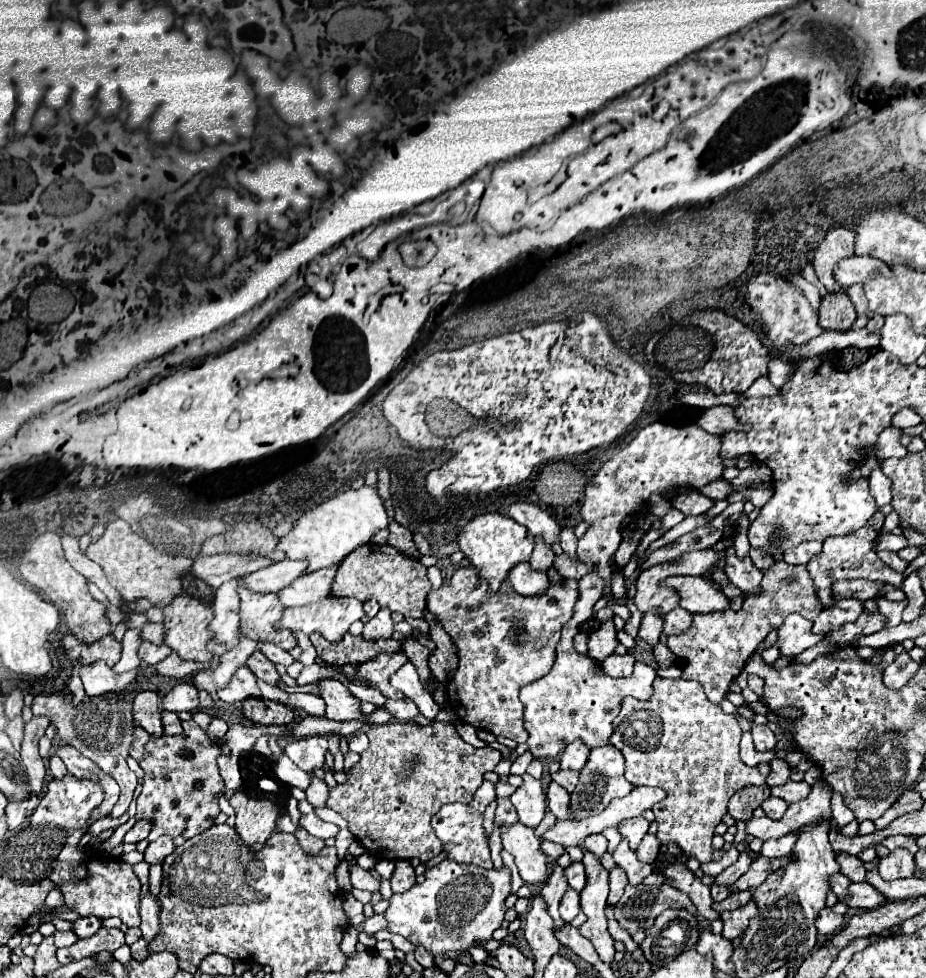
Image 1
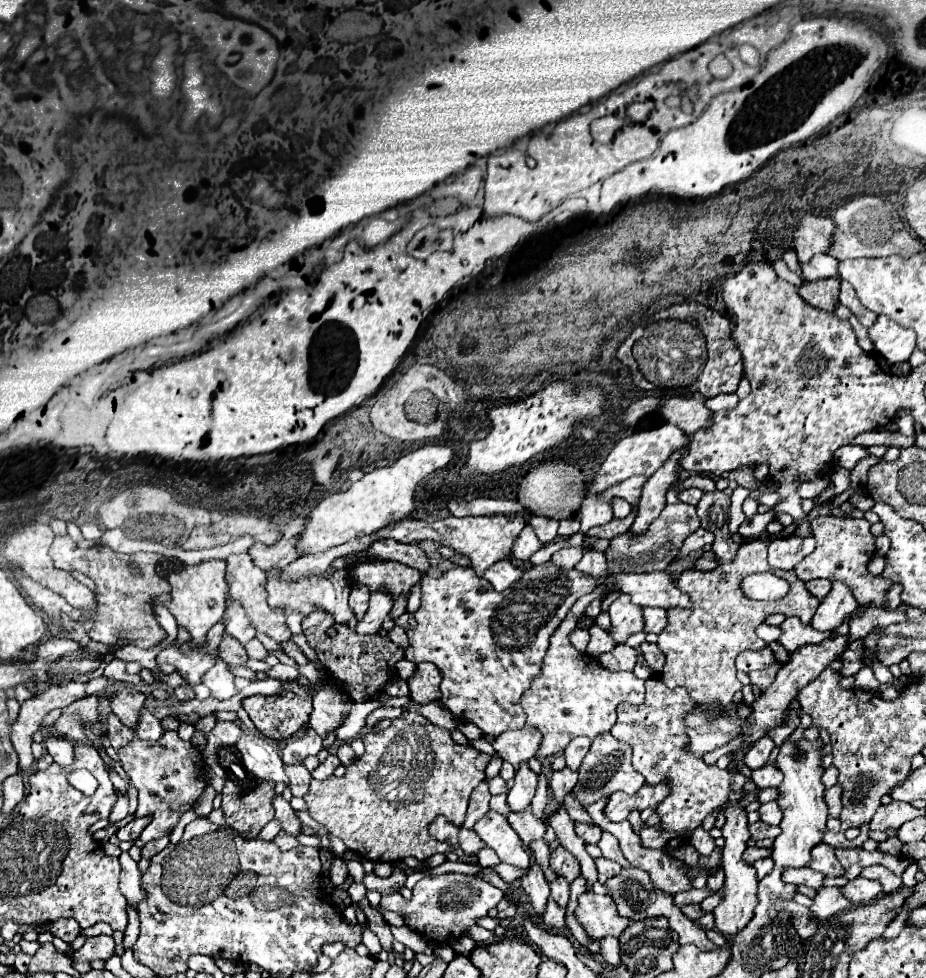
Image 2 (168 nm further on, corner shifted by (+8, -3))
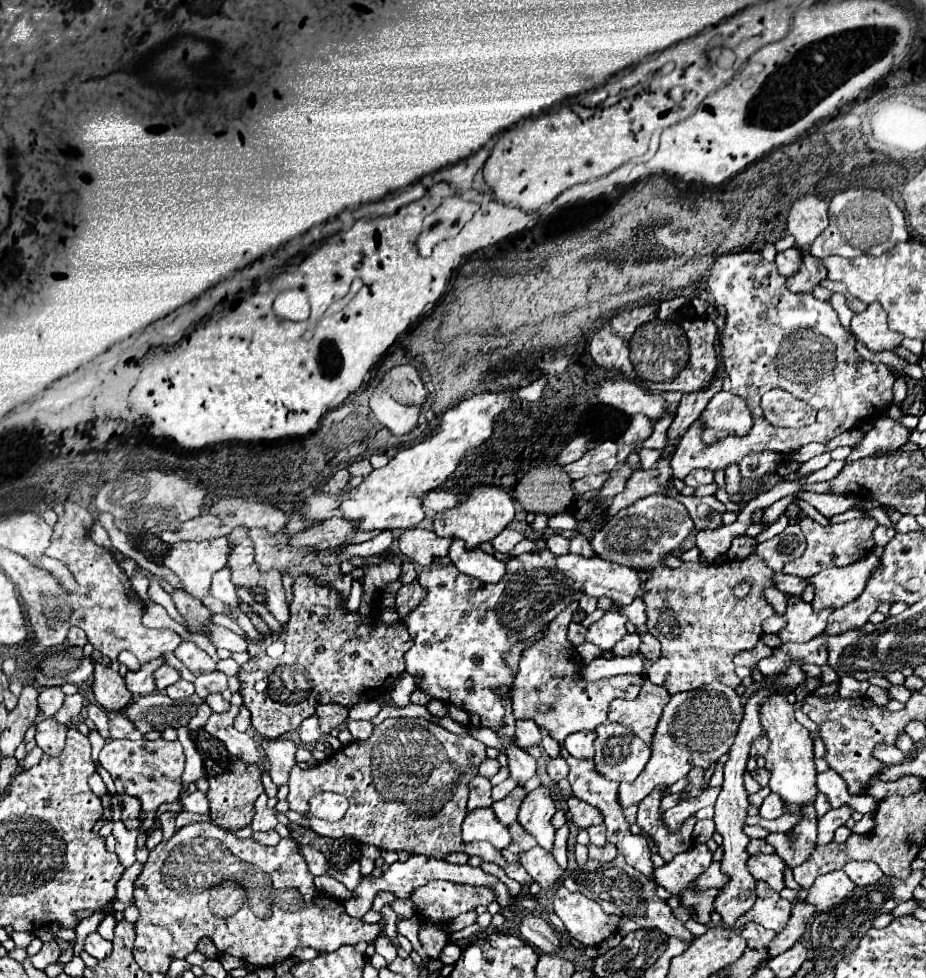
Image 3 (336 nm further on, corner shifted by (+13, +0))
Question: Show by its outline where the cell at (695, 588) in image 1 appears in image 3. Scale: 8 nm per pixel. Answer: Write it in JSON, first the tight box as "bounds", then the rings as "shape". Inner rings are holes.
{"bounds":[405,549,643,729],"shape":[[[549,549],[537,553],[523,553],[513,557],[507,563],[507,573],[499,583],[483,583],[475,577],[467,577],[455,569],[455,565],[425,569],[419,573],[419,583],[425,587],[425,597],[421,603],[407,615],[405,623],[409,633],[413,635],[413,647],[407,651],[407,669],[409,675],[421,677],[419,689],[429,693],[431,697],[443,701],[445,705],[455,705],[465,711],[473,711],[479,715],[481,725],[489,729],[499,729],[503,725],[503,703],[497,695],[497,687],[503,683],[511,683],[511,671],[505,665],[505,653],[519,641],[533,637],[541,631],[541,627],[549,625],[555,615],[559,615],[569,603],[579,601],[581,595],[607,597],[617,603],[619,607],[629,605],[635,597],[643,595],[643,579],[641,573],[629,567],[621,567],[601,557],[577,557],[573,553],[567,555],[553,555]]]}

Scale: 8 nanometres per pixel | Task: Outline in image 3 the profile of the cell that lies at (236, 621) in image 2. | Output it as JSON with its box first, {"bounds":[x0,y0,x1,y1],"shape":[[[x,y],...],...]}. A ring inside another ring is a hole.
{"bounds":[211,567,237,609],"shape":[[[223,567],[221,571],[217,571],[213,575],[211,595],[227,601],[233,609],[237,609],[237,591],[235,591],[235,583],[231,581],[231,569],[229,567]]]}

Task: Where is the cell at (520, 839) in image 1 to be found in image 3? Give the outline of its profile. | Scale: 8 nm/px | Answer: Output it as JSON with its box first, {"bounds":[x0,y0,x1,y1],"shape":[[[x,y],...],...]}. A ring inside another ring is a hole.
{"bounds":[463,809,511,851],"shape":[[[473,809],[467,813],[463,825],[463,841],[489,841],[499,851],[511,843],[509,831],[505,825],[499,825],[499,819],[495,817],[493,809]]]}

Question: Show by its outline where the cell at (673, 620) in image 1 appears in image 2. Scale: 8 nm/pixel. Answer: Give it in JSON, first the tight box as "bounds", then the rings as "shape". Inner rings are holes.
{"bounds":[644,608,668,634],"shape":[[[644,608],[644,632],[660,634],[662,628],[668,624],[668,616],[664,608]]]}

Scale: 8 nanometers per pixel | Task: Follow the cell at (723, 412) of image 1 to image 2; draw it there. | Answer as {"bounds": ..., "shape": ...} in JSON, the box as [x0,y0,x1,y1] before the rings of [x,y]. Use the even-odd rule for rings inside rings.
{"bounds":[660,396,712,436],"shape":[[[672,396],[662,402],[660,410],[664,420],[684,430],[688,436],[696,434],[702,428],[710,428],[712,410],[704,404],[704,398],[686,400],[684,396]]]}

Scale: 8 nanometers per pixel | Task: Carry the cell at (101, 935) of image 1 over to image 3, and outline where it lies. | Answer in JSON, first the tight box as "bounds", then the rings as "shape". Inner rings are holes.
{"bounds":[83,933,111,959],"shape":[[[91,933],[91,935],[87,935],[83,949],[95,959],[105,959],[111,953],[111,941],[105,941],[99,933]]]}

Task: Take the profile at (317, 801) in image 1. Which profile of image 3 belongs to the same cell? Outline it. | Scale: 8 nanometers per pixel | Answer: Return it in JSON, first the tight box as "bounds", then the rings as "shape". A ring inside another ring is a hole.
{"bounds":[261,739,297,785],"shape":[[[263,739],[261,751],[269,763],[269,775],[275,785],[285,785],[289,779],[289,771],[295,763],[297,745],[291,739]]]}

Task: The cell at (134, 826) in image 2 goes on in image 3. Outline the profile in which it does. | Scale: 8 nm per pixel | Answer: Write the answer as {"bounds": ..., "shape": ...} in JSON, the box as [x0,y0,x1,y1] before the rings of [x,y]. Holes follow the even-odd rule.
{"bounds":[117,795,141,829],"shape":[[[117,795],[117,801],[121,803],[123,807],[123,815],[121,815],[121,821],[127,829],[137,829],[139,827],[139,813],[141,813],[141,805],[139,805],[139,799],[135,797],[123,797],[123,795]]]}

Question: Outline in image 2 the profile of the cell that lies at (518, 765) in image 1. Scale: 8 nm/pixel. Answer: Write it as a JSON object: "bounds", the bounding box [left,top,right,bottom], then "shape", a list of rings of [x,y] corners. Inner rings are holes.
{"bounds":[494,728,540,768],"shape":[[[532,728],[508,730],[502,738],[496,740],[494,748],[502,756],[502,760],[510,762],[514,768],[520,768],[522,762],[528,762],[540,744],[540,732]]]}

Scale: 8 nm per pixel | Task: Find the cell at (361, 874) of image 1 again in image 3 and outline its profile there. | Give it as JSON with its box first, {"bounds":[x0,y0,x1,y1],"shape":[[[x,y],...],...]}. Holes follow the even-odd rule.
{"bounds":[299,847,327,875],"shape":[[[299,847],[299,853],[305,857],[307,861],[307,867],[313,875],[325,875],[327,873],[327,859],[323,857],[323,853],[319,853],[317,849],[313,847]]]}

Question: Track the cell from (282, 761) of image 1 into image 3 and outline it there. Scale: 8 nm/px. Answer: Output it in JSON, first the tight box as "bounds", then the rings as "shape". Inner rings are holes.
{"bounds":[215,727,267,771],"shape":[[[227,727],[227,729],[219,729],[215,733],[215,737],[227,747],[227,751],[231,755],[243,757],[243,761],[247,761],[247,763],[259,763],[259,767],[263,767],[267,771],[267,767],[263,765],[263,755],[261,755],[255,739],[249,733],[239,733],[235,727]]]}

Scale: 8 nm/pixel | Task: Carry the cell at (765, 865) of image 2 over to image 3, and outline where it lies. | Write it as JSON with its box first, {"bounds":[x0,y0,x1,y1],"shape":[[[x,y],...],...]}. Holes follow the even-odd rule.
{"bounds":[735,881,791,931],"shape":[[[763,881],[757,885],[757,903],[735,923],[737,929],[741,929],[747,923],[759,923],[765,929],[781,931],[791,917],[791,903],[785,901],[777,891],[767,889]]]}

